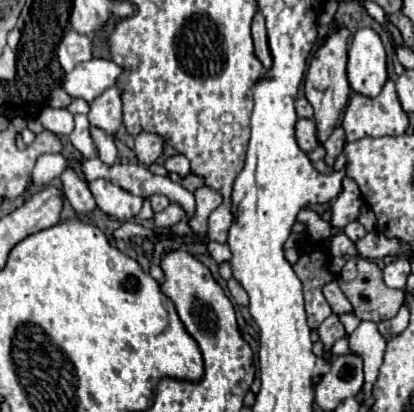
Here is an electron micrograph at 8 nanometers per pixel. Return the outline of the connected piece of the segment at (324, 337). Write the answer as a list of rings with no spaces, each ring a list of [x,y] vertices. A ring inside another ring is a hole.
[[[331,313],[331,315],[319,325],[317,333],[319,333],[319,339],[321,339],[321,343],[323,343],[323,359],[329,363],[331,357],[333,357],[333,355],[331,355],[333,343],[335,343],[337,339],[341,339],[341,337],[347,335],[345,329],[343,329],[343,325],[341,325],[341,321],[339,321],[339,315]]]

